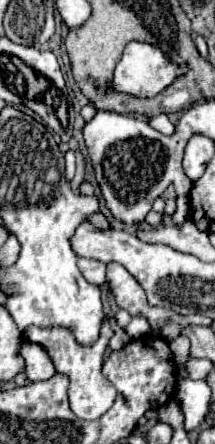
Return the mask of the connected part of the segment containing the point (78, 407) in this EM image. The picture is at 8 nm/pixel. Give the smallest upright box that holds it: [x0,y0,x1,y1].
[21,320,115,420]

